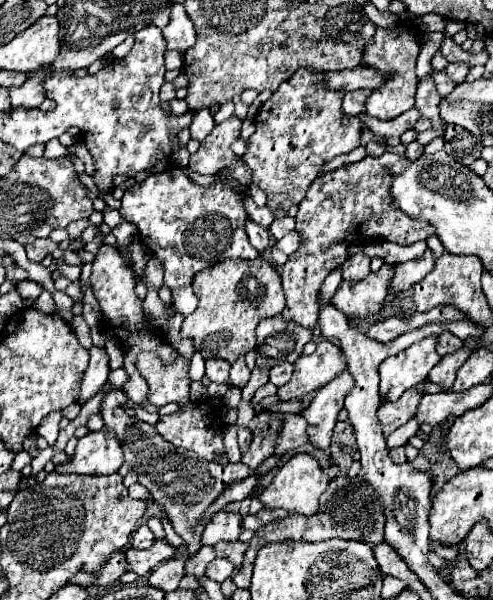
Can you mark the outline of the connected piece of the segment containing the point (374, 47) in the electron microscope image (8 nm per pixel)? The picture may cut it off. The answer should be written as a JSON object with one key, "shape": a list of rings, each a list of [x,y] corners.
{"shape":[[[398,25],[396,29],[378,27],[376,35],[368,43],[362,63],[370,65],[382,73],[388,73],[388,83],[382,89],[372,91],[372,95],[368,97],[368,103],[366,103],[368,115],[372,115],[374,119],[380,119],[380,121],[394,119],[414,107],[414,93],[416,93],[416,85],[418,85],[418,77],[416,77],[414,69],[416,69],[416,59],[420,53],[418,39],[420,37],[418,37],[416,27]]]}

